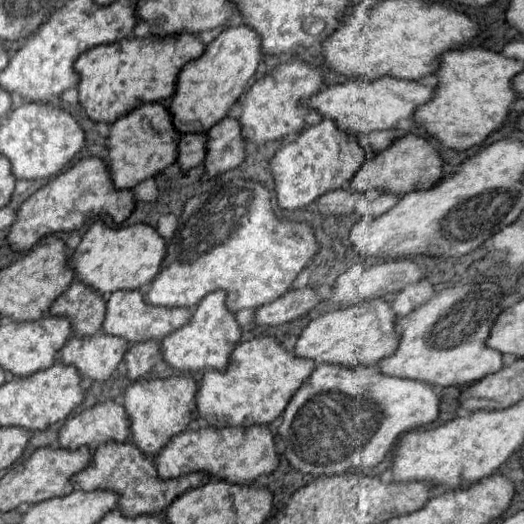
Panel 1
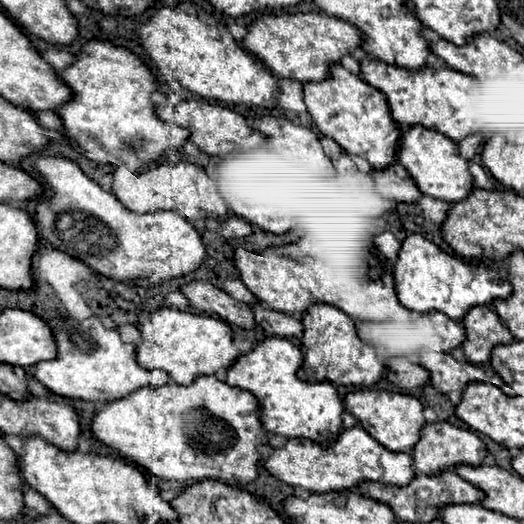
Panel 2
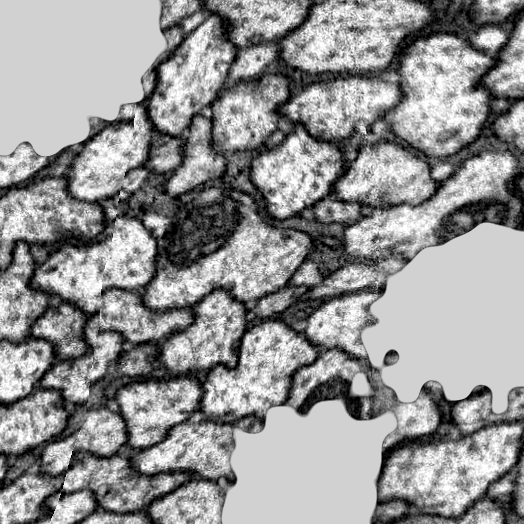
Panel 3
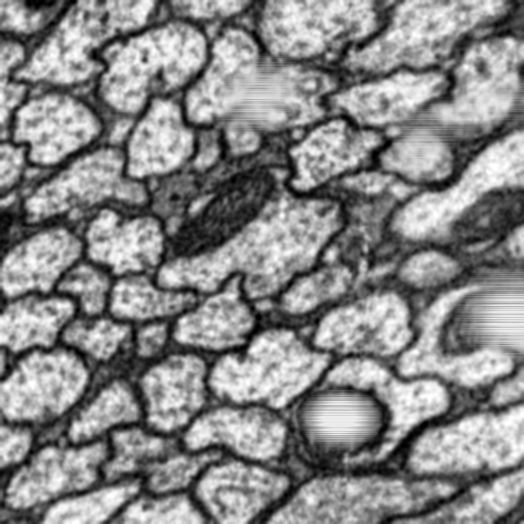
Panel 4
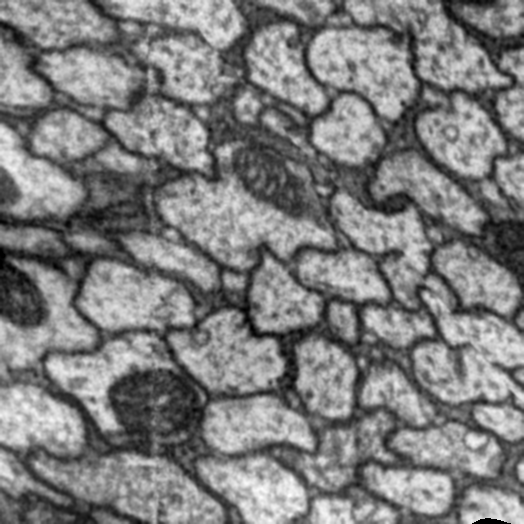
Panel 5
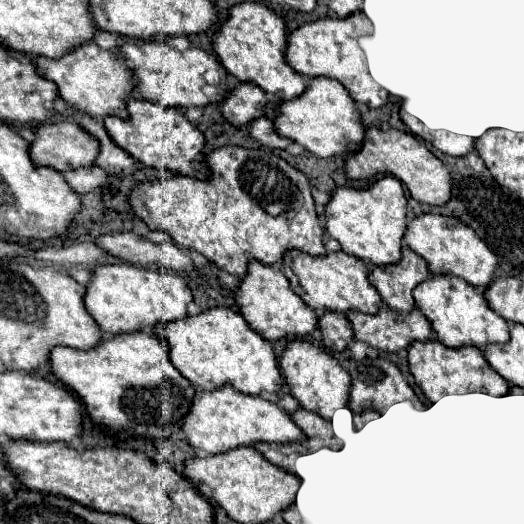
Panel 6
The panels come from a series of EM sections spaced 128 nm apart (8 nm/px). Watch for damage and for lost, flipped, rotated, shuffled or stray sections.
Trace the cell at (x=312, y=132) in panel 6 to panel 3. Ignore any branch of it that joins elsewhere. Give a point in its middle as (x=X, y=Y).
(x=112, y=161)

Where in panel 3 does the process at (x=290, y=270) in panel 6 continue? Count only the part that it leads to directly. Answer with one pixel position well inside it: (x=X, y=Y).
(x=119, y=312)

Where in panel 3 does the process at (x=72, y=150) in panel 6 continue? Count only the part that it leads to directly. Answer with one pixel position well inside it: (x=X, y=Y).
(x=392, y=175)

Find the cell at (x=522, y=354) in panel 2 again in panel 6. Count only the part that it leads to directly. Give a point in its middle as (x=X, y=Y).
(x=457, y=313)

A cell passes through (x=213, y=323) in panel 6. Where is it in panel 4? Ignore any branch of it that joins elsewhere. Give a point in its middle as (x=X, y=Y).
(x=278, y=368)

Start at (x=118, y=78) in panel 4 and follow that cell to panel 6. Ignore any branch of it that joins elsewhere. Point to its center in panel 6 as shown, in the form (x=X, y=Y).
(x=352, y=51)

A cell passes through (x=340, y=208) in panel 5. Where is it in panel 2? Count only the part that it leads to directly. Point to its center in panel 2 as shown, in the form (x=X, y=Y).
(x=426, y=280)

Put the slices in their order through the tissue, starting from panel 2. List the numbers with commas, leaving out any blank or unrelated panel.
2, 3, 1, 4, 5, 6

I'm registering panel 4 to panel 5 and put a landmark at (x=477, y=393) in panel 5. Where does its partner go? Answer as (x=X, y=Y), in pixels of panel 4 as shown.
(x=37, y=401)

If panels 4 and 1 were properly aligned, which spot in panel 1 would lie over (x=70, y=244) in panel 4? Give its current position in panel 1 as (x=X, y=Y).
(x=77, y=253)

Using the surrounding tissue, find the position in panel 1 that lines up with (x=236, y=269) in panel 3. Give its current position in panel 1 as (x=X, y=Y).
(x=218, y=278)

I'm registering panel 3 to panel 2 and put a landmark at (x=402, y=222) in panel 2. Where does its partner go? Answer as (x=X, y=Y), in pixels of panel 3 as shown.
(x=129, y=206)

